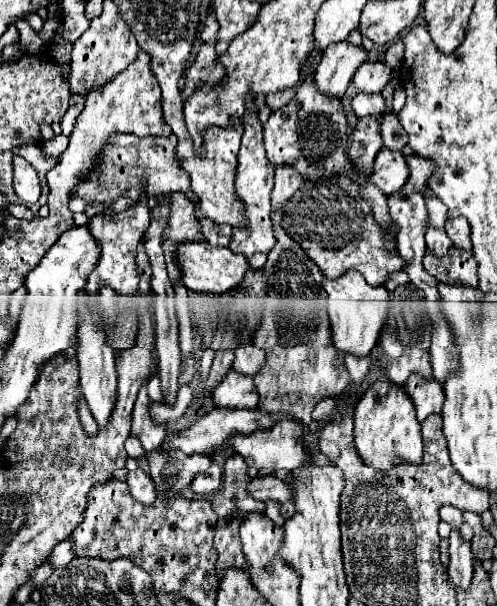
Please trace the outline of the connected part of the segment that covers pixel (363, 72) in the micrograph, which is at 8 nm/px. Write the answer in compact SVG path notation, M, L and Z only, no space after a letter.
M367 61L357 69L353 77L353 85L365 93L381 93L385 85L391 81L391 73L393 69L387 63Z

